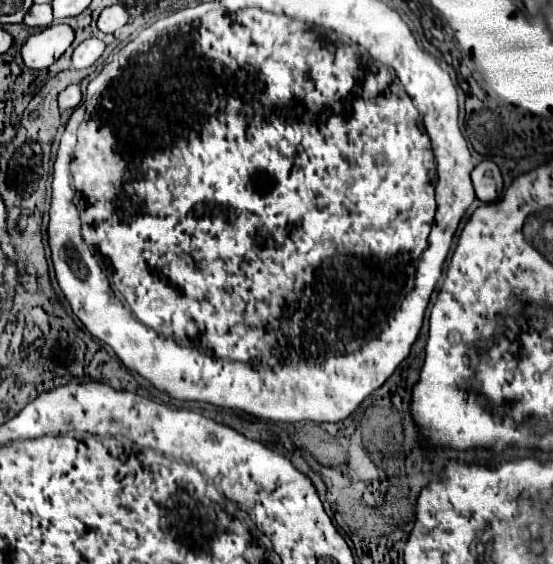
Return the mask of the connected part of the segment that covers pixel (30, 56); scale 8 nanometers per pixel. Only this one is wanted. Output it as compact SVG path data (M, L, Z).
M53 24L31 34L21 48L25 66L33 70L49 68L71 46L73 38L75 32L69 24Z

